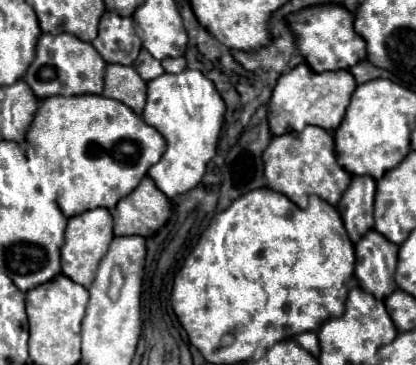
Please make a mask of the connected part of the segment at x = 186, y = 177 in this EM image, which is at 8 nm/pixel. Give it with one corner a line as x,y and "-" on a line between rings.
185,69
179,75
163,73
147,83
147,105
143,109
143,119
167,141
167,151
161,161
149,169
149,177
169,199
193,189
203,179
207,163
215,157
223,113
223,99
201,71

